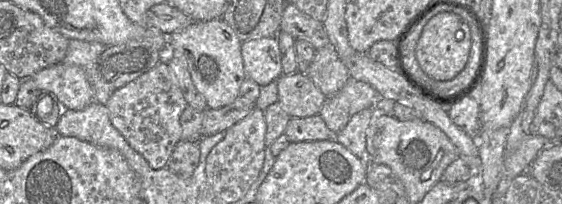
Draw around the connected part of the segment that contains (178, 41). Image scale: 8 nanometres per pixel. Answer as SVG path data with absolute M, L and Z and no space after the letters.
M223 18L196 21L167 37L169 54L185 60L192 81L205 97L209 109L222 108L237 99L240 86L246 79L242 41Z

